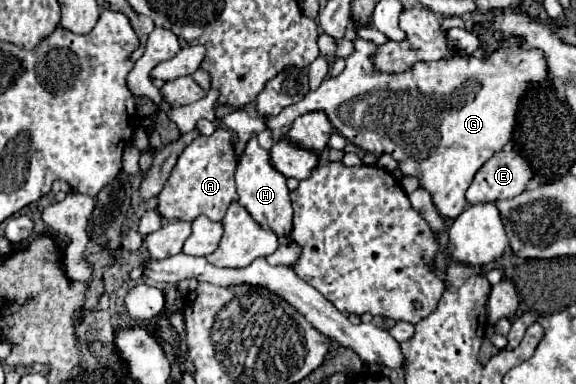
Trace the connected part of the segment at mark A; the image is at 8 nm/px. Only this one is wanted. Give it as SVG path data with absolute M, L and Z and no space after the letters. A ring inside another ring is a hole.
M216 130L212 136L198 136L190 146L180 154L176 168L172 170L168 182L158 194L158 212L166 220L186 220L192 222L200 214L210 220L222 220L230 202L236 200L234 170L236 158L234 148L230 146L232 132Z

